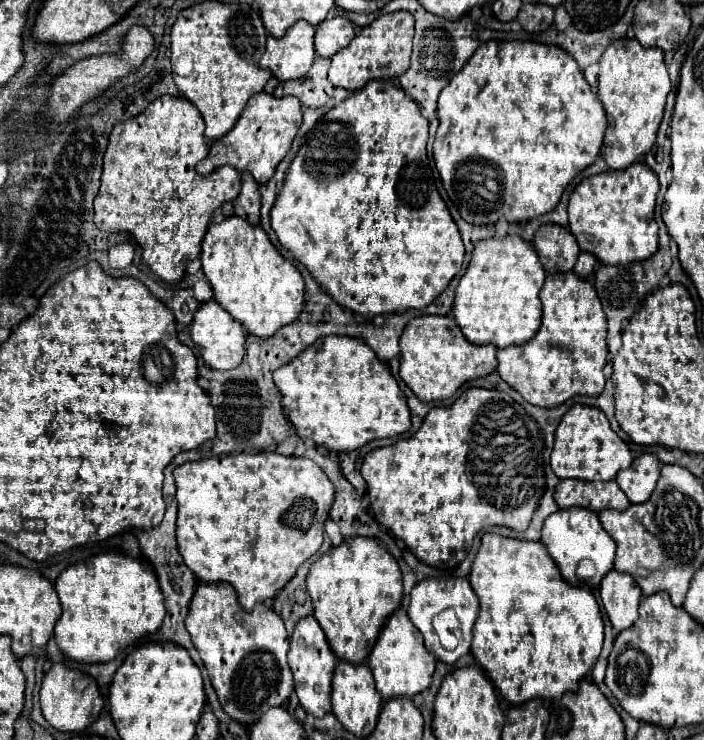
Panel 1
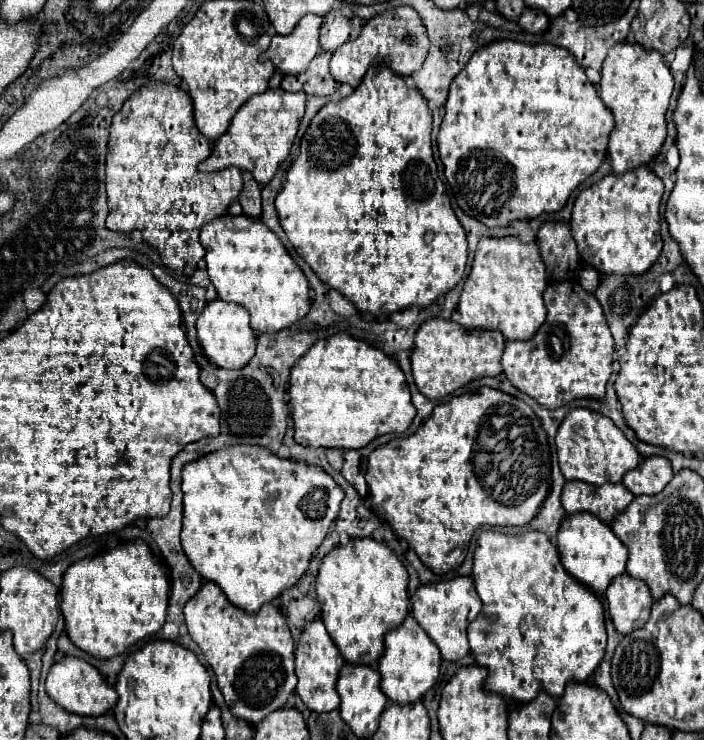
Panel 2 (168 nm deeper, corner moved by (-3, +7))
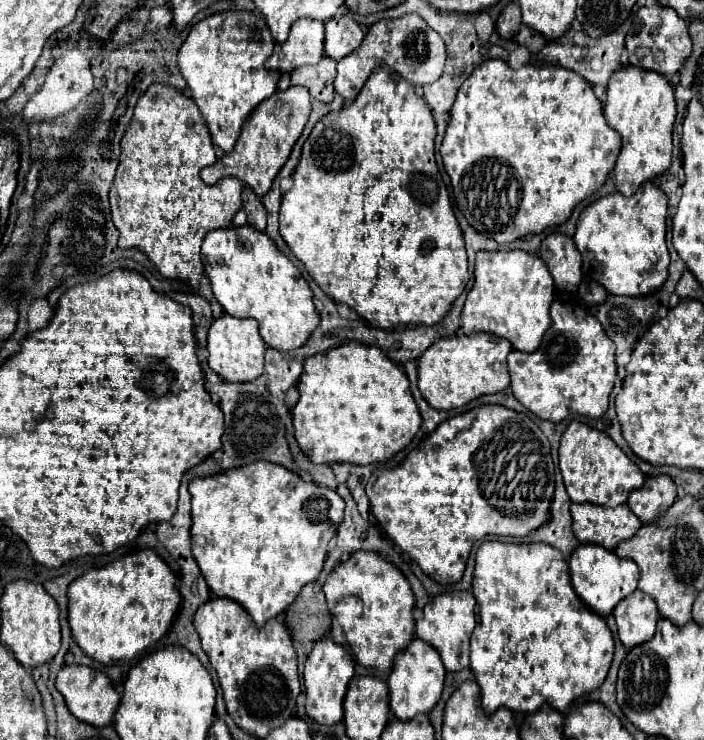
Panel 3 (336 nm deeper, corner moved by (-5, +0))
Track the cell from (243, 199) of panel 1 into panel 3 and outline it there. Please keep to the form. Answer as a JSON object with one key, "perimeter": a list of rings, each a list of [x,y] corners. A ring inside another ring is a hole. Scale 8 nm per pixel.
{"perimeter":[[[243,187],[243,211],[247,213],[247,223],[255,229],[265,229],[265,207],[251,187]]]}

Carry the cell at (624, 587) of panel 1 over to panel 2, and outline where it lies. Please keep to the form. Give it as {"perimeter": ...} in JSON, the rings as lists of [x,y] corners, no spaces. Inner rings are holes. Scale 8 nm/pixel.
{"perimeter":[[[623,574],[607,590],[607,602],[615,628],[621,634],[629,634],[647,620],[653,598],[643,580]]]}

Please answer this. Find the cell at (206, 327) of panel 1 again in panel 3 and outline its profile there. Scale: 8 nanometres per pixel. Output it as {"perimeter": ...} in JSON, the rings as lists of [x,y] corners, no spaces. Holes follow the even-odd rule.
{"perimeter":[[[223,313],[215,319],[207,333],[207,351],[209,351],[209,367],[223,377],[225,381],[253,381],[263,371],[263,357],[265,357],[265,343],[259,337],[259,325],[255,319],[237,319]]]}

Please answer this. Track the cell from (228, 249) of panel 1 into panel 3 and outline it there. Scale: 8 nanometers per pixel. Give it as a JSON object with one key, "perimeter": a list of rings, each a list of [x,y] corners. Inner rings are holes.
{"perimeter":[[[249,225],[209,231],[203,239],[201,261],[211,281],[213,295],[225,313],[257,319],[261,339],[267,347],[279,351],[297,349],[319,325],[319,315],[313,307],[313,295],[307,281],[299,269],[281,255],[267,233]]]}

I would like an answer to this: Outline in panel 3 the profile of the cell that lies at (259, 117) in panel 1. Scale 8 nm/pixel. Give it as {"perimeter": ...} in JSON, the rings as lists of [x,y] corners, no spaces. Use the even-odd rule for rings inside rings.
{"perimeter":[[[289,87],[287,91],[277,91],[269,99],[265,99],[243,123],[241,135],[229,155],[223,155],[217,159],[213,167],[205,167],[201,171],[201,179],[207,185],[215,185],[223,177],[237,177],[245,185],[249,185],[255,195],[263,197],[279,173],[279,169],[285,165],[295,141],[299,139],[311,111],[311,95],[305,87]]]}

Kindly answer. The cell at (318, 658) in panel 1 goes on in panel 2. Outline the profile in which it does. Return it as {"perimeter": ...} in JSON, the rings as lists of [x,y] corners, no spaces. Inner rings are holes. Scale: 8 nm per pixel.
{"perimeter":[[[317,618],[309,622],[299,638],[297,650],[295,650],[295,666],[297,666],[297,694],[301,696],[303,704],[313,712],[331,712],[339,708],[339,694],[335,690],[339,670],[345,664],[345,658],[341,656],[337,644],[331,640],[325,624]]]}

